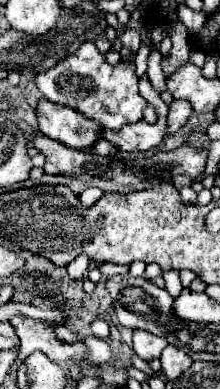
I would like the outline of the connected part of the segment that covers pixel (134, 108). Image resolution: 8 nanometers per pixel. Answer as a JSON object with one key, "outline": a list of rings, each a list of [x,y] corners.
{"outline":[[[85,41],[73,55],[59,61],[45,73],[35,77],[37,89],[53,103],[69,105],[69,109],[77,109],[85,117],[91,117],[99,125],[119,131],[123,125],[137,123],[143,119],[143,111],[147,109],[147,101],[141,97],[137,89],[137,73],[133,59],[121,61],[117,65],[109,65],[105,55],[97,51],[93,41]]]}

